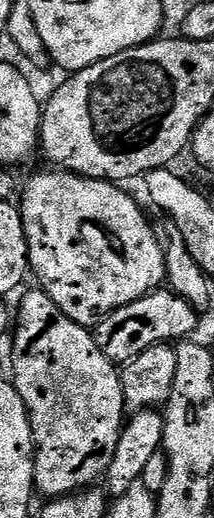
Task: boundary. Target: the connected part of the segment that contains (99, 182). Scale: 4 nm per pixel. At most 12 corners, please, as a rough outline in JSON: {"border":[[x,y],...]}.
{"border":[[62,169],[18,204],[30,270],[94,329],[167,282],[122,186]]}

